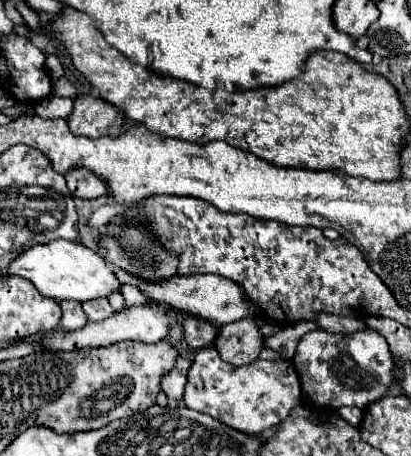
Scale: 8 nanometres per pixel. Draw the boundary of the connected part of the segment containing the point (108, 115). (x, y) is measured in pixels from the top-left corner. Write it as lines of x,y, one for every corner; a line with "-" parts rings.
81,95
73,103
67,125
73,135
83,135
89,139
97,139
103,135
117,137
121,133
123,113
101,97

